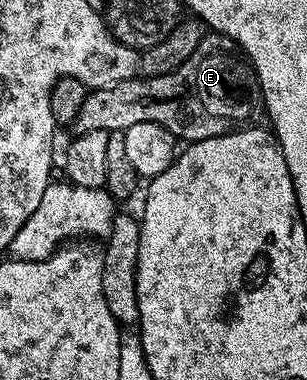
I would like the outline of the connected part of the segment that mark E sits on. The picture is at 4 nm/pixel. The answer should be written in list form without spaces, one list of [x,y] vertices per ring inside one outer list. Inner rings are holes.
[[[208,32],[197,51],[171,73],[144,77],[136,75],[107,89],[88,92],[73,122],[76,134],[105,130],[117,133],[133,123],[161,123],[183,143],[219,137],[242,126],[261,105],[259,80],[239,44],[220,33]]]

